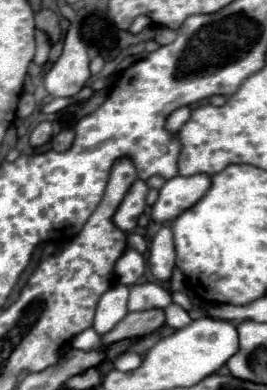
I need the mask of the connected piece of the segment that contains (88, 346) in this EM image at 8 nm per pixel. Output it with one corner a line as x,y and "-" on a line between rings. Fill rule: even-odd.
86,328
84,332
76,334
76,336
70,340
70,346
76,348
76,350
82,350
82,352
98,350
98,348
102,348
102,336
100,336
94,328

